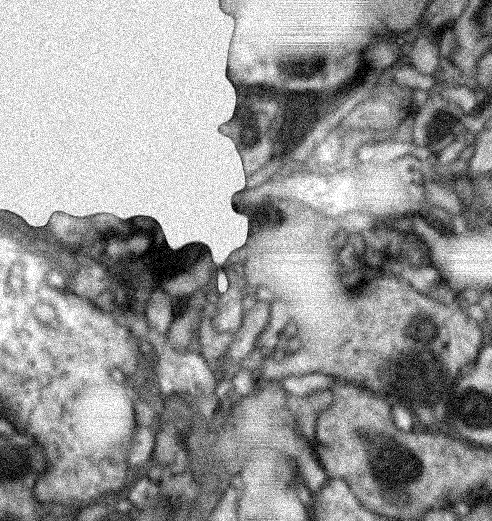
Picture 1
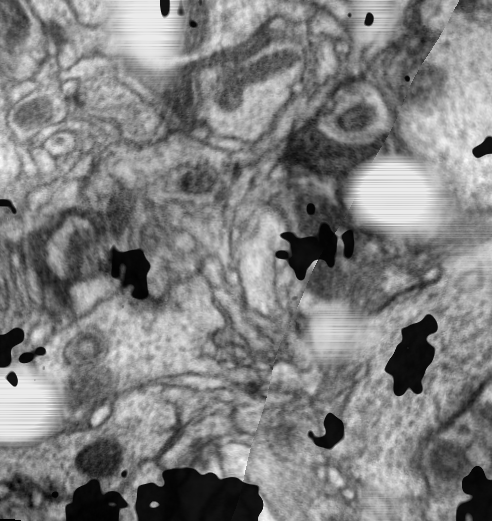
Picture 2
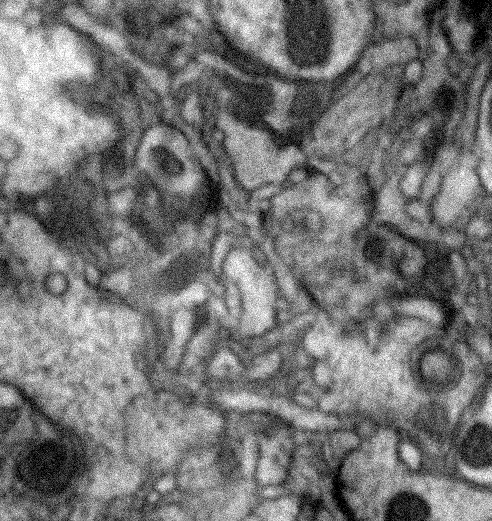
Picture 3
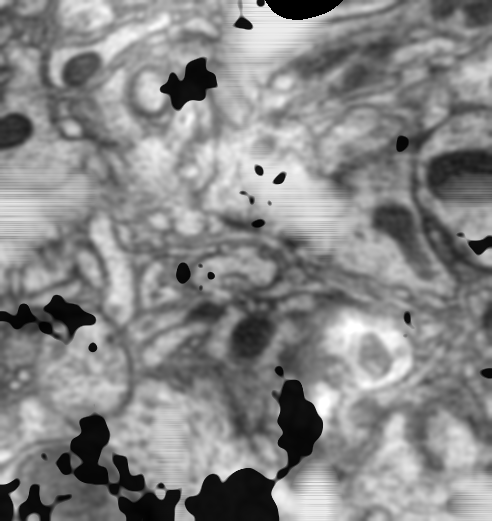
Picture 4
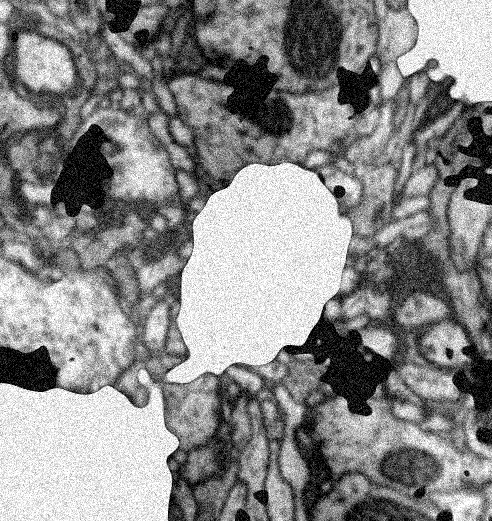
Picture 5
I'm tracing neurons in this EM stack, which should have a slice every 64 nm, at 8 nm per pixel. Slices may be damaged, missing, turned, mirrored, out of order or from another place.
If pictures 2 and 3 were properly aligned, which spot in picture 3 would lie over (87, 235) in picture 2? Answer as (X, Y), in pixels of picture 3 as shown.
(409, 269)

